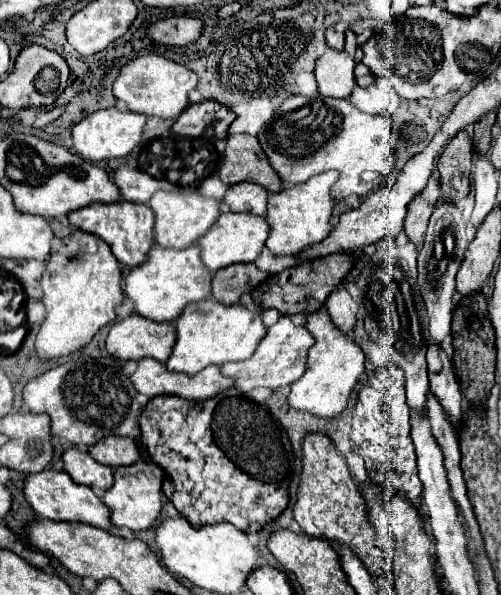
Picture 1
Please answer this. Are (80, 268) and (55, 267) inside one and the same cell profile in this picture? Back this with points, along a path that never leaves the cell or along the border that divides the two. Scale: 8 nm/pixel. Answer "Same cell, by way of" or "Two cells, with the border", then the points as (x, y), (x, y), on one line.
Same cell, by way of (67, 271)

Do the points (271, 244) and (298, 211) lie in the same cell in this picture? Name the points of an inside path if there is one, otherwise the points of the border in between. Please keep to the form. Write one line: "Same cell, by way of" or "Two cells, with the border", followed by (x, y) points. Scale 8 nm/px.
Same cell, by way of (294, 231)

